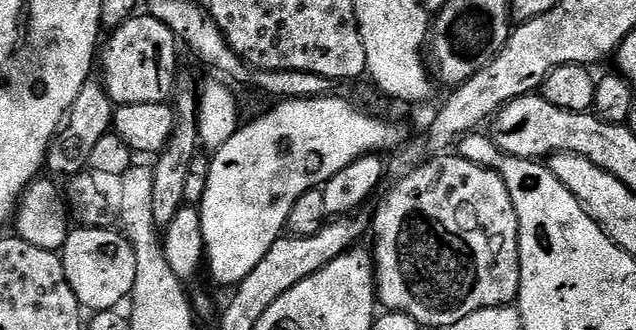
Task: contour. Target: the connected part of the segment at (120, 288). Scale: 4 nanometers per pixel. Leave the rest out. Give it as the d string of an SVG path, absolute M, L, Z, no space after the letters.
M72 229L62 248L61 257L65 276L75 289L80 307L87 309L88 306L91 312L113 310L120 305L122 298L124 301L130 295L137 276L137 256L131 241L118 229Z

